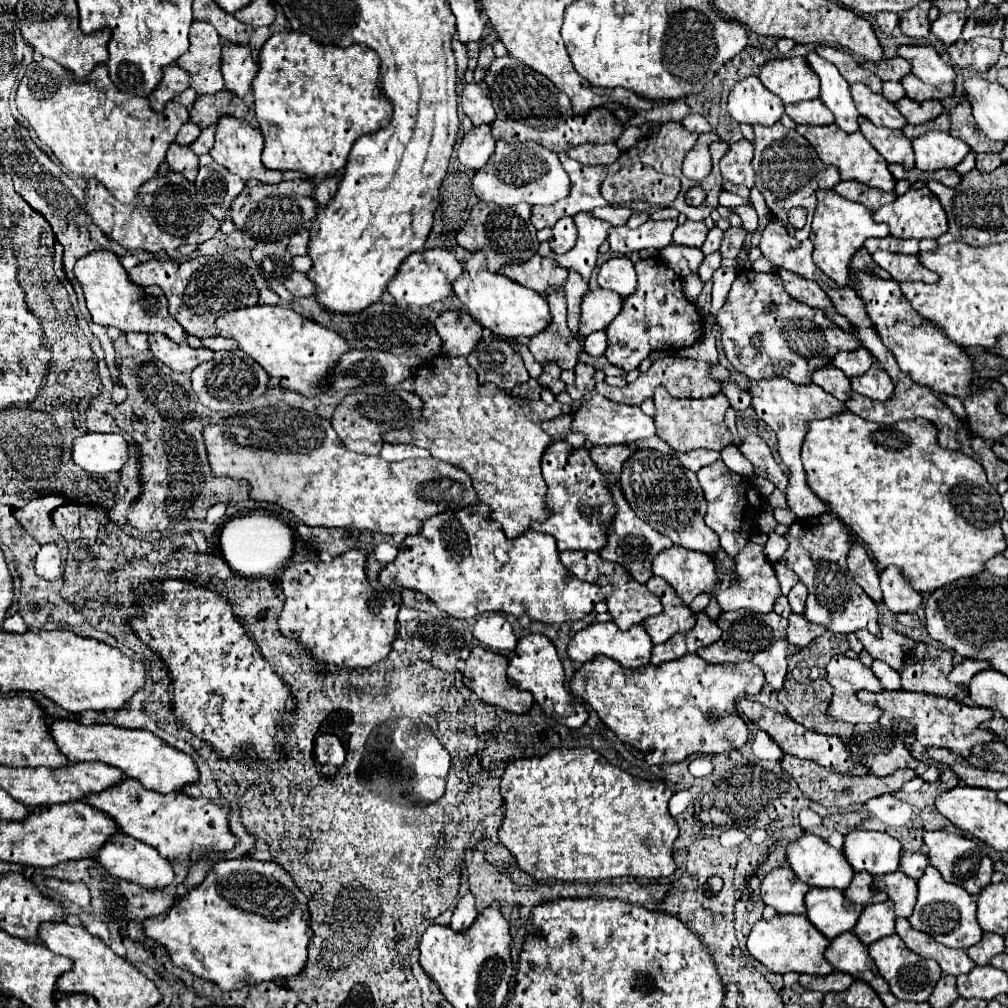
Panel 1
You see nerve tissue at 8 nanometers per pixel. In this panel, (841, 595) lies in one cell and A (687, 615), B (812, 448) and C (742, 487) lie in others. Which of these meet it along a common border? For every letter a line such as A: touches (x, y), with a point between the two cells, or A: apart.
A: apart
B: touches (843, 522)
C: apart

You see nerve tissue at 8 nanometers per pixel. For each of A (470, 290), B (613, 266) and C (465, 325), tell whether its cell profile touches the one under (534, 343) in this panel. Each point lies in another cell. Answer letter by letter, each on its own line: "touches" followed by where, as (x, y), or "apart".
A: touches (549, 322)
B: apart
C: apart

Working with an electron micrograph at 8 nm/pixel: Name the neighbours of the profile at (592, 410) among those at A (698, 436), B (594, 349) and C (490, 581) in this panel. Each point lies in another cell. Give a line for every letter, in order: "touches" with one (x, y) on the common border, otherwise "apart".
A: touches (656, 425)
B: apart
C: apart

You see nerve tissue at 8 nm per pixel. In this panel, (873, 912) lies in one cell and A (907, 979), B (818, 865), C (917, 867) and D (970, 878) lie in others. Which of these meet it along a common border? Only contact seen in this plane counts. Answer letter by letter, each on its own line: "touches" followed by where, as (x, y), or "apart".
A: touches (881, 938)
B: apart
C: apart
D: apart

